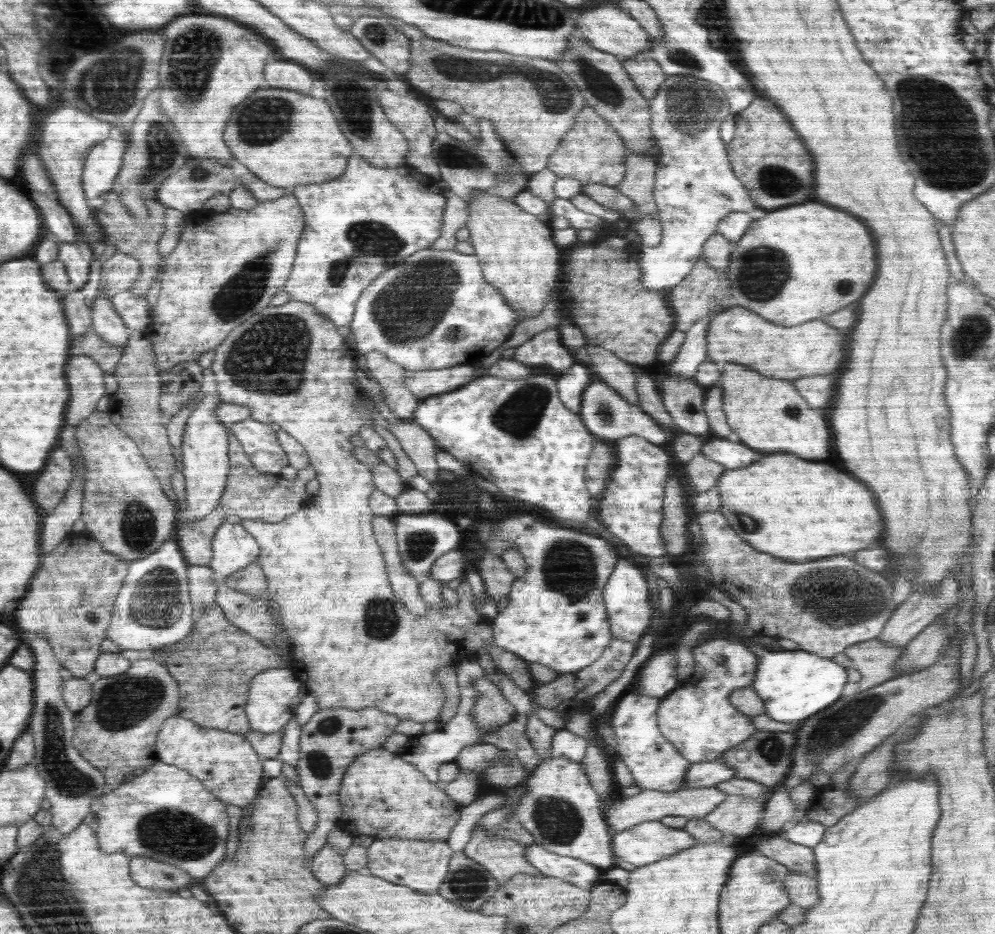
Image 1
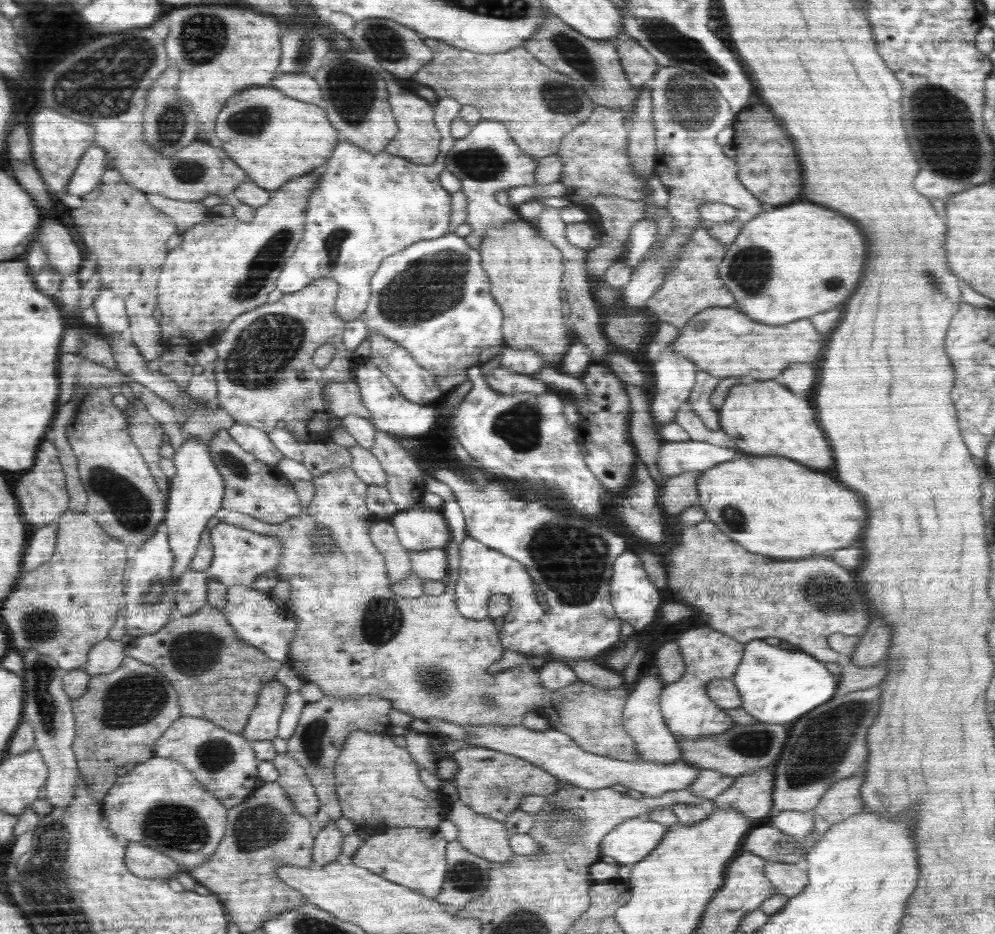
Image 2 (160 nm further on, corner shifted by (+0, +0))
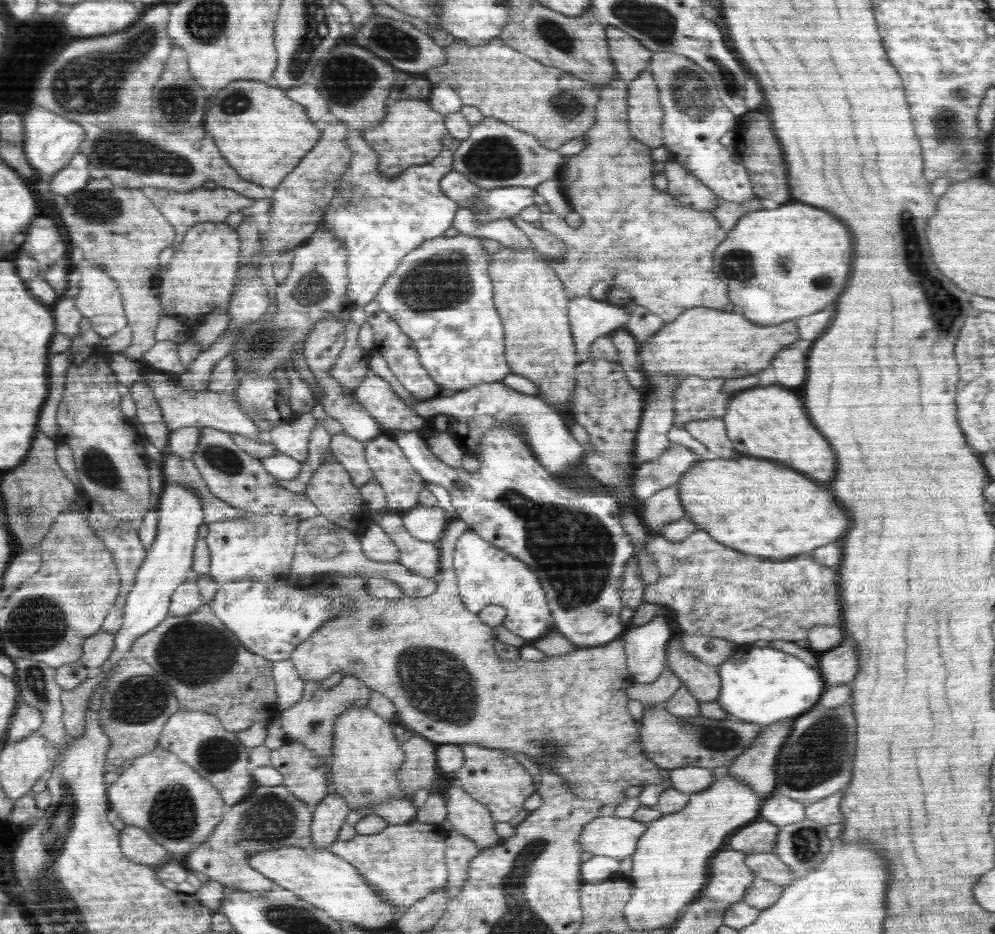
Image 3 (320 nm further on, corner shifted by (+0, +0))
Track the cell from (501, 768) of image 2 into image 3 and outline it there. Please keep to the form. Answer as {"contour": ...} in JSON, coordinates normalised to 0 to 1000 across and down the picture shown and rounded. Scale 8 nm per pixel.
{"contour":[[[472,796],[463,797],[463,802],[466,816],[463,822],[456,827],[457,840],[464,843],[475,855],[489,864],[498,880],[512,880],[526,866],[527,858],[540,848],[535,831],[506,802],[491,802]]]}

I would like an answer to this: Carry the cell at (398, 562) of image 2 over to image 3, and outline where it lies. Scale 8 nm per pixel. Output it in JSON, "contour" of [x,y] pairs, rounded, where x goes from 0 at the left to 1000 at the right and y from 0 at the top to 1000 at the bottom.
{"contour":[[[373,560],[362,574],[363,590],[375,601],[400,603],[402,590],[392,572],[384,563]]]}

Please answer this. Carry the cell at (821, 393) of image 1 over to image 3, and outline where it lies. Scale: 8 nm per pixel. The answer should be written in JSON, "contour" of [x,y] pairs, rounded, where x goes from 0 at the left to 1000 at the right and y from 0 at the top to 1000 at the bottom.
{"contour":[[[798,367],[792,370],[790,375],[784,375],[784,379],[778,381],[776,396],[780,400],[782,411],[792,413],[792,415],[800,415],[804,411],[808,411],[810,407],[810,373],[804,367]]]}

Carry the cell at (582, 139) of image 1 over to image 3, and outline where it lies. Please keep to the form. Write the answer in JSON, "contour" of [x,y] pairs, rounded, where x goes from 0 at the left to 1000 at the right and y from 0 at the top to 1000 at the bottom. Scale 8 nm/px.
{"contour":[[[621,84],[602,94],[603,107],[598,116],[597,133],[586,143],[590,155],[579,165],[577,171],[569,171],[560,193],[565,201],[571,201],[572,219],[585,231],[585,241],[581,245],[574,244],[567,233],[557,227],[545,227],[543,238],[545,245],[565,257],[569,263],[569,272],[557,281],[557,291],[567,304],[567,312],[572,321],[592,315],[599,302],[607,302],[611,306],[627,307],[633,320],[640,328],[651,330],[668,346],[675,345],[688,332],[709,329],[725,333],[741,332],[732,320],[730,301],[722,298],[717,290],[718,269],[730,255],[730,246],[726,246],[722,236],[714,226],[697,225],[687,221],[669,206],[663,206],[657,199],[655,186],[654,158],[638,149],[632,140],[631,89]]]}

